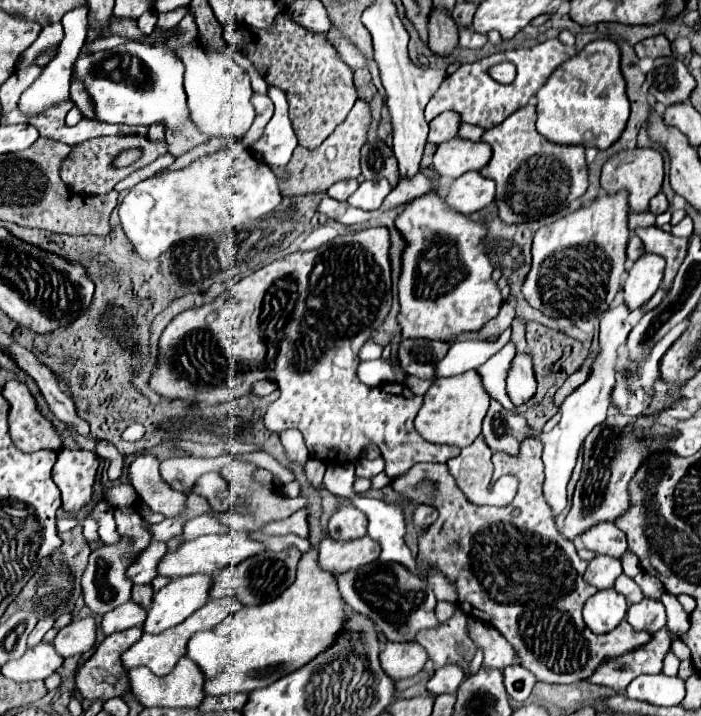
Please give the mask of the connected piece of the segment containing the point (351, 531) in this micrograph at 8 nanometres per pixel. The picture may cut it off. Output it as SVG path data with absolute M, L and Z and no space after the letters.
M337 504L327 530L333 540L353 540L367 534L367 524L367 516L353 504Z

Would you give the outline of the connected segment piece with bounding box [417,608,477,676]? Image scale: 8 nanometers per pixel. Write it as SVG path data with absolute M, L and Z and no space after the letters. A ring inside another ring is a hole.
M459 608L437 630L419 632L417 642L427 650L429 658L435 662L435 668L443 668L445 664L459 664L465 676L469 676L469 664L477 652L477 644L473 644L473 640L467 636L467 616ZM431 632L435 632L437 644L429 642L433 636Z

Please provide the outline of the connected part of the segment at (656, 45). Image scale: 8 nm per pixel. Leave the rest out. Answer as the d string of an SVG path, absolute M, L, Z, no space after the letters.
M655 36L641 40L635 44L635 52L639 58L659 58L659 56L671 56L671 44L665 36Z

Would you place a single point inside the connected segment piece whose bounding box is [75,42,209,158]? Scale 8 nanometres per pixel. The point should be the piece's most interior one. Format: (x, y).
(134, 83)

